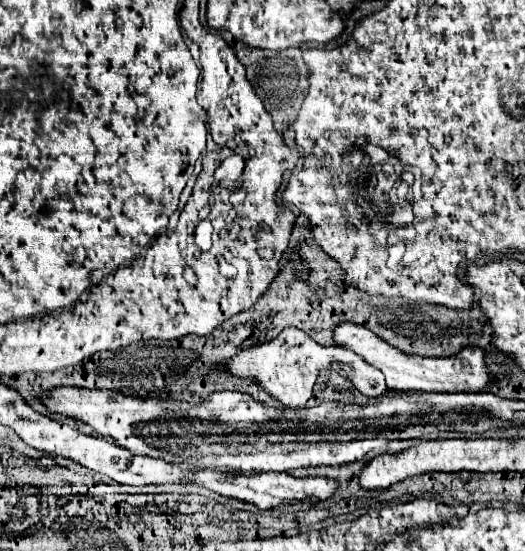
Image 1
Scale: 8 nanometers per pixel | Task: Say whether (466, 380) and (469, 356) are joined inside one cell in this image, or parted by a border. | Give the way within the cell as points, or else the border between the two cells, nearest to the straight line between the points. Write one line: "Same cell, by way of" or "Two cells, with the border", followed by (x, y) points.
Same cell, by way of (478, 375)

